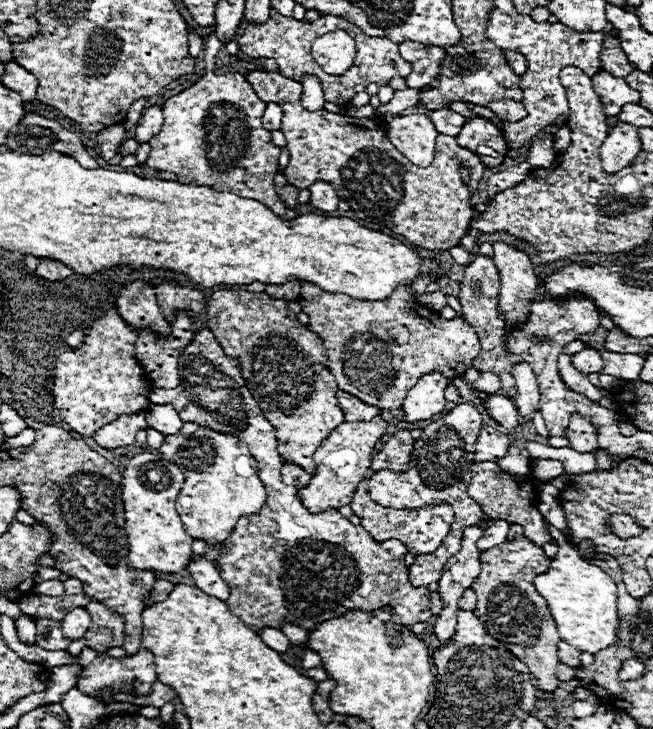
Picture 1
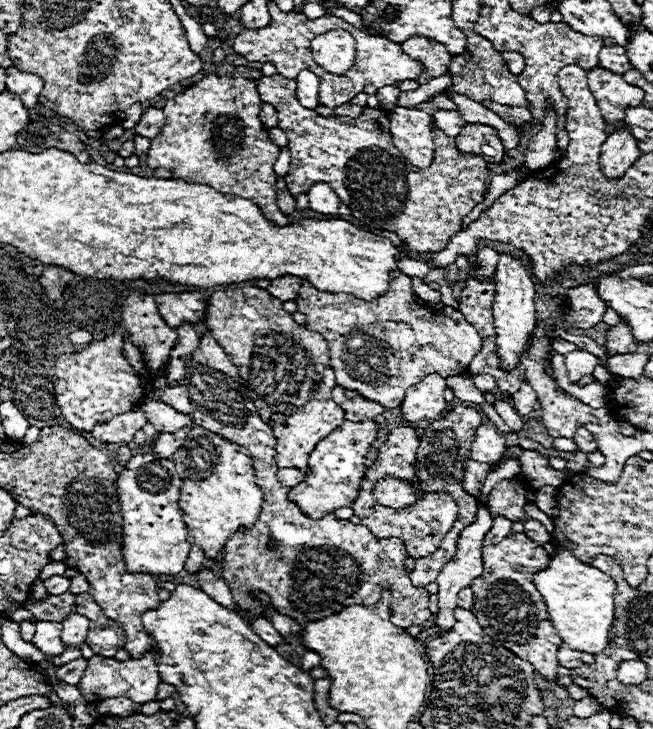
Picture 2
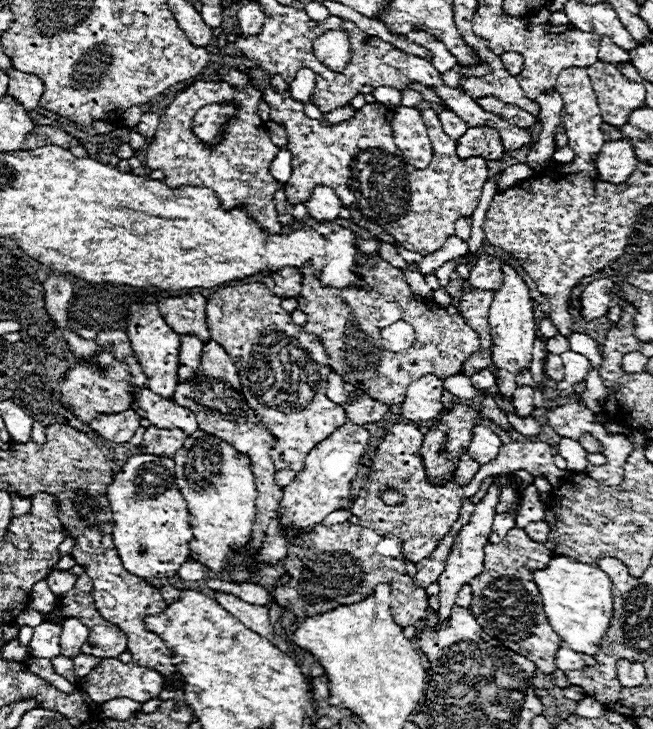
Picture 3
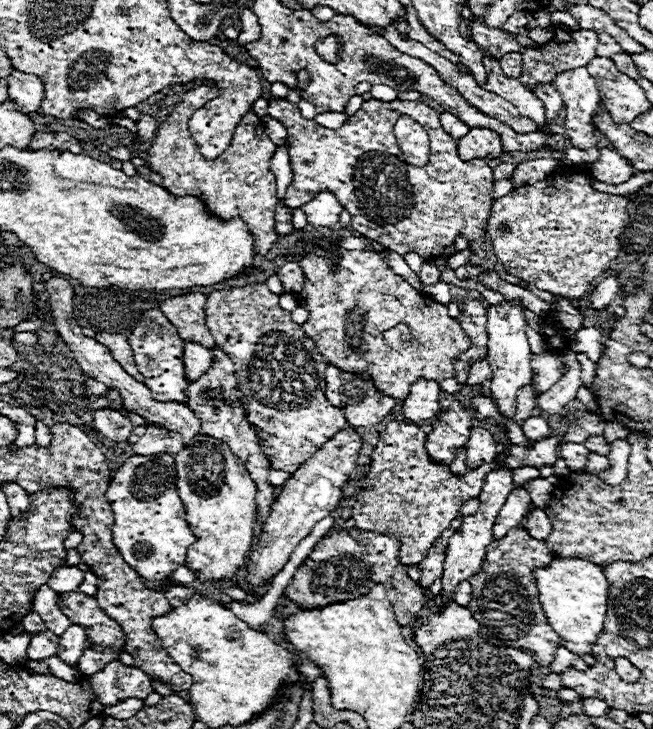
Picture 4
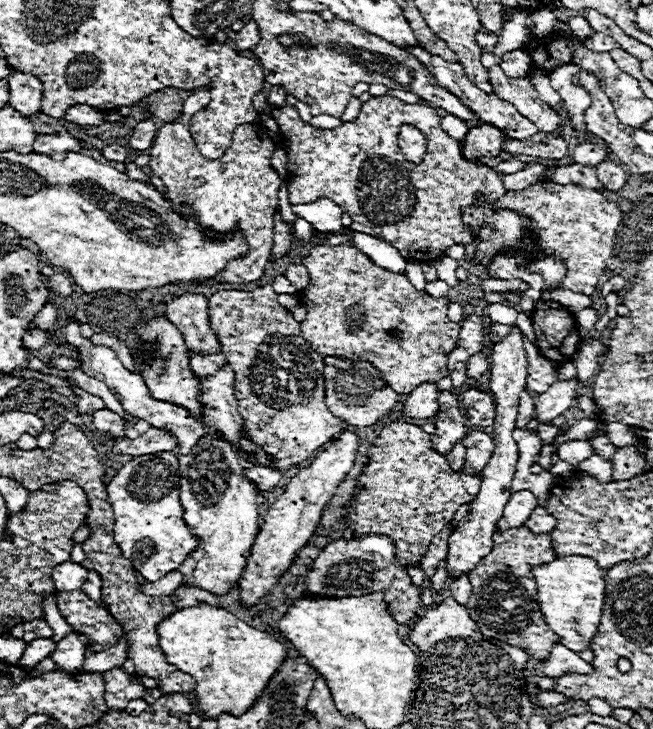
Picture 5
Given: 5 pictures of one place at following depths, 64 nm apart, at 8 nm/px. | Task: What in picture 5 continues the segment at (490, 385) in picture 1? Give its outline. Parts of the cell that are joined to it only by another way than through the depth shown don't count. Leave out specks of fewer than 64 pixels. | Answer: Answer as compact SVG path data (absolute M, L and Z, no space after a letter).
M476 354L476 356L472 356L472 358L468 360L466 366L468 366L468 378L472 378L472 380L482 378L482 376L488 374L488 370L490 370L488 356L484 356L484 354Z

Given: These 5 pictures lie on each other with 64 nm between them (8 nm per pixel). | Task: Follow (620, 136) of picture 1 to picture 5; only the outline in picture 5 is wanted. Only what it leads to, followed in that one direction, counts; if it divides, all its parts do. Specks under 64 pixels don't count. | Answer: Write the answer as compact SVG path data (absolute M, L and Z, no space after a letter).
M604 158L600 164L594 166L598 180L610 190L610 192L618 192L626 182L628 182L628 172L616 164L612 158Z

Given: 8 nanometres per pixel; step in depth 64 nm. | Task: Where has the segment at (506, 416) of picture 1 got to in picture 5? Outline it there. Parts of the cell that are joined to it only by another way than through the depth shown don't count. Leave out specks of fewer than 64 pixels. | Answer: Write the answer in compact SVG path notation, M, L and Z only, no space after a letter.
M536 418L528 422L526 430L528 430L528 432L534 432L534 434L538 434L538 436L540 436L544 442L552 442L552 440L554 440L554 438L560 434L560 428L556 428L556 426L550 426L550 424L542 424L542 422L538 422Z

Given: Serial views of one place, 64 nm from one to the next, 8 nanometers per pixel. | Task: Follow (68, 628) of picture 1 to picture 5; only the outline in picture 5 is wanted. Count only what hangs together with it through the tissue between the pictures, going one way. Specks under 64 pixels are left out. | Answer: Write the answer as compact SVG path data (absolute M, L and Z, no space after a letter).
M72 630L70 634L66 634L58 644L56 644L56 652L52 652L52 660L66 672L82 672L82 664L84 664L84 652L86 646L82 642L82 634Z

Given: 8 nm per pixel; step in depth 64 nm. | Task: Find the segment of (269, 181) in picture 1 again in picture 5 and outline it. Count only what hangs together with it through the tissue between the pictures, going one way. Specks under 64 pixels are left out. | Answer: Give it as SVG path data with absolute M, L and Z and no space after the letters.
M204 88L194 90L184 100L182 114L174 122L164 124L156 132L156 138L152 142L152 148L148 150L148 156L150 156L150 164L148 166L164 182L166 194L174 202L174 206L178 206L182 202L190 202L192 208L194 208L194 214L198 218L198 222L204 228L212 228L216 232L228 232L228 230L240 228L242 234L246 236L248 244L250 244L250 252L248 252L248 256L244 260L230 262L226 266L226 270L218 278L208 280L204 284L226 284L226 282L232 282L232 284L248 284L248 282L256 282L264 274L266 262L268 262L270 252L272 252L272 234L274 234L272 230L274 230L274 214L276 214L276 208L278 208L278 188L280 188L280 176L270 166L270 158L272 158L276 146L270 140L270 136L266 134L266 128L262 128L260 124L242 124L242 126L238 126L236 136L232 136L232 144L224 152L224 156L218 158L218 160L206 160L200 154L200 150L196 148L194 140L192 140L192 134L190 134L190 118L198 110L206 108L208 100L210 100L210 90L204 90Z

